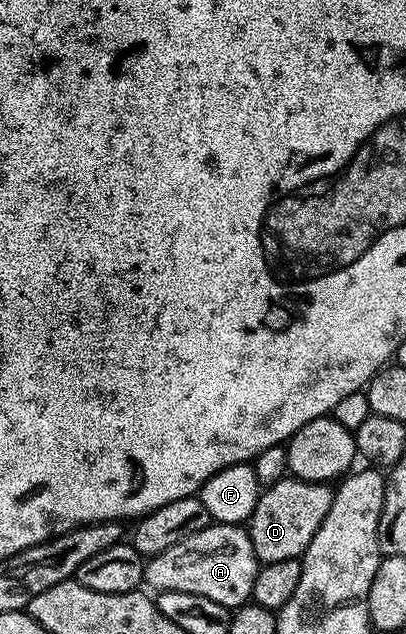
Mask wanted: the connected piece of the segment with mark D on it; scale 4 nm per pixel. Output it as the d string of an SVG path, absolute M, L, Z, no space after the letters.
M294 476L282 478L277 484L266 487L249 519L251 543L260 563L299 558L304 554L334 499L335 490L328 483L306 482Z

